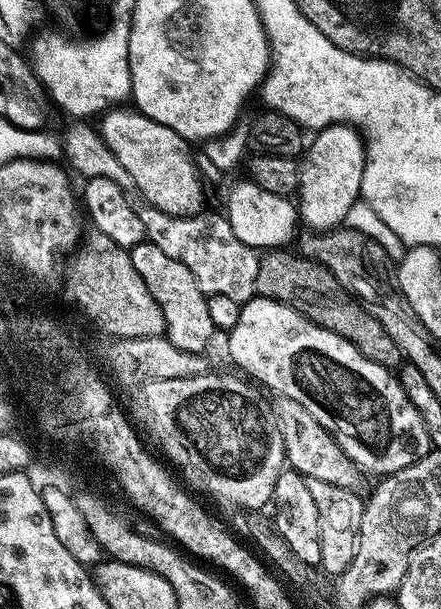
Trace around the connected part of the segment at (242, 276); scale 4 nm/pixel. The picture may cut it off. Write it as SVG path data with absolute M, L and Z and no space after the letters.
M149 206L141 207L139 214L145 229L160 228L154 235L154 243L162 246L170 258L178 258L182 266L187 266L190 274L198 278L198 286L202 286L208 296L226 294L226 298L234 298L242 305L256 295L260 256L257 249L246 246L246 242L234 234L230 222L223 215L172 217Z

